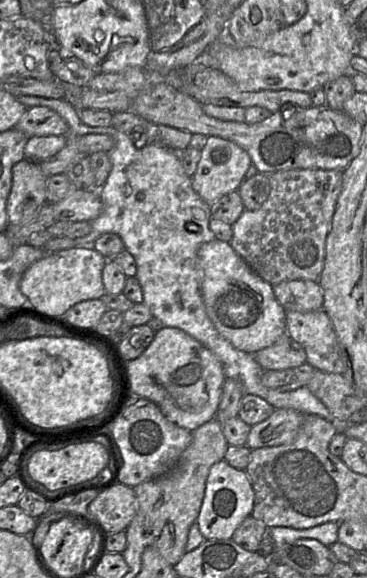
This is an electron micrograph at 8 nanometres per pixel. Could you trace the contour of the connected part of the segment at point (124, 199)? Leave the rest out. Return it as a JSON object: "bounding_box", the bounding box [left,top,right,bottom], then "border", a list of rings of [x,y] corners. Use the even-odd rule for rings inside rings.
{"bounding_box":[16,96,350,433],"border":[[[38,96],[16,97],[25,107],[45,106],[56,111],[68,124],[68,133],[75,136],[86,134],[107,134],[114,140],[114,146],[107,154],[111,160],[111,171],[99,189],[103,204],[100,215],[91,221],[89,234],[73,239],[75,246],[92,246],[104,233],[117,234],[124,248],[136,261],[136,275],[142,292],[143,302],[166,327],[183,330],[208,348],[220,361],[225,378],[241,381],[246,394],[256,395],[267,401],[274,409],[294,409],[304,414],[314,414],[330,422],[337,433],[344,433],[350,425],[336,419],[326,406],[312,394],[307,386],[281,392],[262,384],[265,371],[253,354],[235,348],[220,335],[210,320],[201,293],[202,273],[198,261],[198,249],[215,239],[209,229],[212,217],[210,205],[192,188],[181,159],[169,148],[146,144],[137,146],[133,140],[112,126],[91,127],[83,123],[78,110],[64,99]]]}

